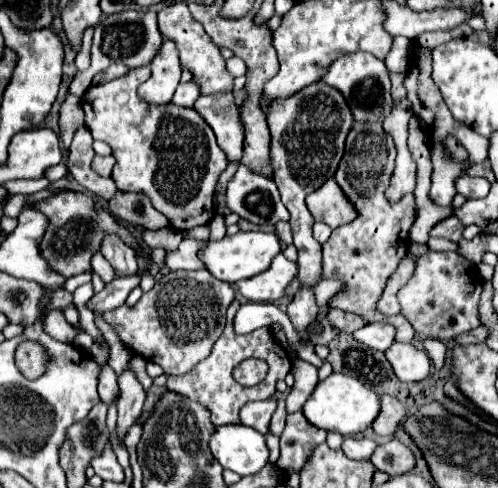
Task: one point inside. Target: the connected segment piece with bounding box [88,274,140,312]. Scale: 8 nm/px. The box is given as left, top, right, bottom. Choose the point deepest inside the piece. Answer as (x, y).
(116, 292)

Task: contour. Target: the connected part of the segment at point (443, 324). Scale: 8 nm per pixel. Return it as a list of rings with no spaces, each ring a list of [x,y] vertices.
[[[428,250],[416,264],[414,276],[398,292],[402,316],[414,326],[414,330],[426,338],[450,340],[462,332],[480,326],[478,300],[482,292],[480,272],[476,266],[462,258],[458,252],[432,252]]]

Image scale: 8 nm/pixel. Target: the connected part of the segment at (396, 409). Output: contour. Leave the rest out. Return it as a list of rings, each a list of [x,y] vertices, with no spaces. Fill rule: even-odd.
[[[382,396],[382,410],[376,418],[376,424],[372,424],[372,430],[378,436],[394,436],[402,420],[406,418],[406,406],[398,402],[394,396]]]

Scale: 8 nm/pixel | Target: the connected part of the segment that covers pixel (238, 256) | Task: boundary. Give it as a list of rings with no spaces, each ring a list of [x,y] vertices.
[[[238,232],[234,236],[224,236],[218,242],[208,242],[204,252],[200,252],[208,272],[212,272],[212,276],[224,280],[224,282],[238,282],[244,278],[252,278],[264,270],[270,268],[274,256],[280,252],[280,240],[276,234],[270,232]]]

